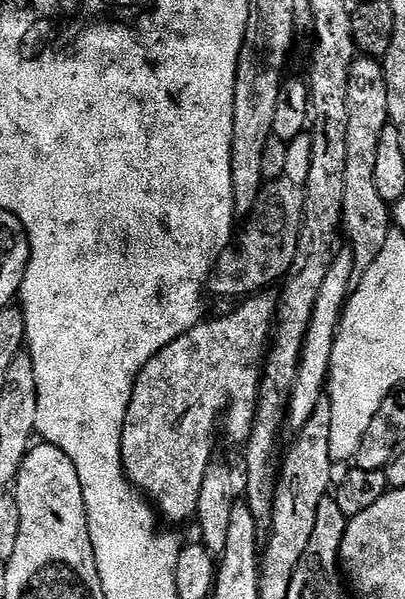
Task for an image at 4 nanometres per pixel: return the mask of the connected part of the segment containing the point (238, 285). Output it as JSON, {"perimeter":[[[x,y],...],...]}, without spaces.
{"perimeter":[[[303,134],[297,139],[288,140],[288,144],[287,165],[283,165],[283,173],[275,182],[269,181],[262,186],[252,211],[244,220],[246,223],[245,232],[241,235],[241,251],[222,250],[221,257],[213,268],[213,274],[209,277],[207,287],[210,292],[213,290],[217,295],[252,297],[269,289],[272,283],[280,284],[291,269],[295,261],[295,249],[299,245],[299,229],[305,216],[307,173],[311,173],[311,141],[308,134]]]}

